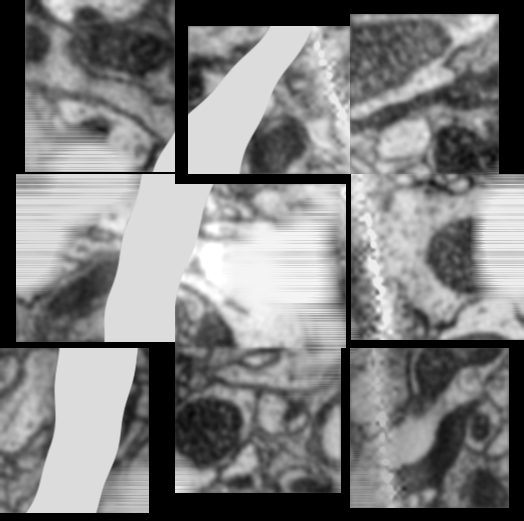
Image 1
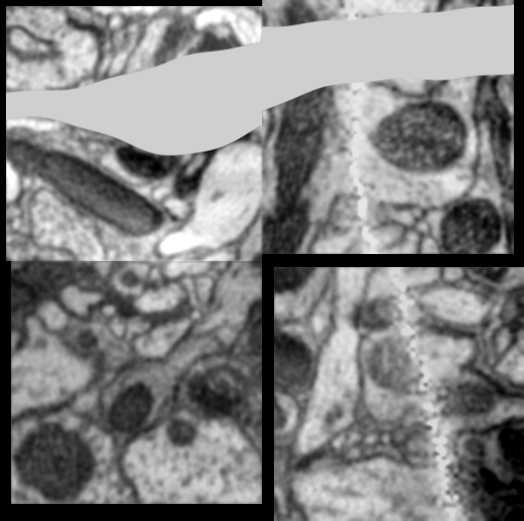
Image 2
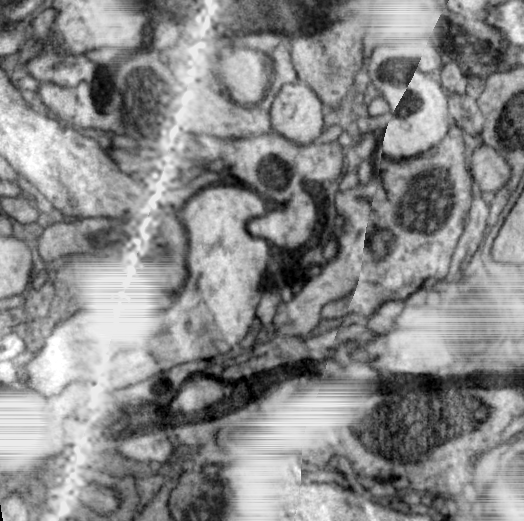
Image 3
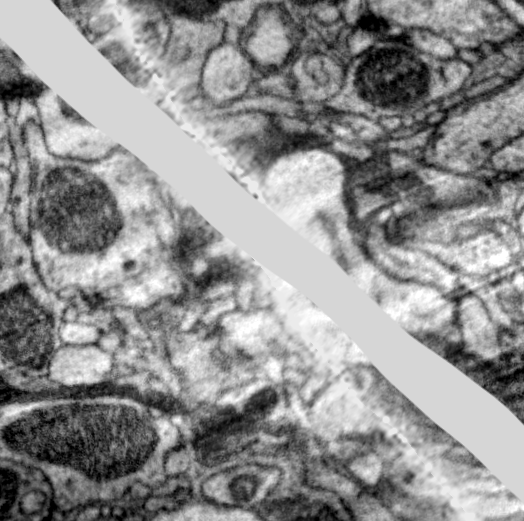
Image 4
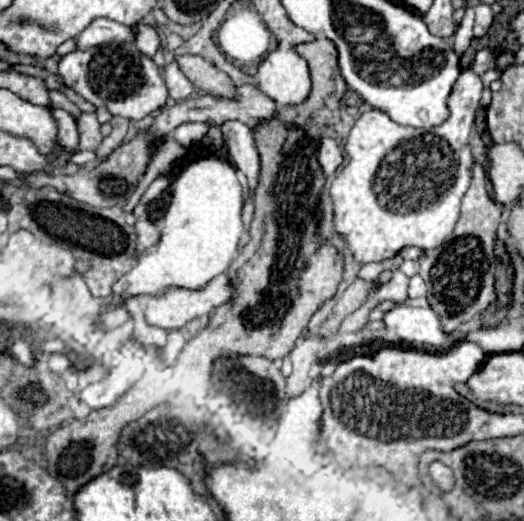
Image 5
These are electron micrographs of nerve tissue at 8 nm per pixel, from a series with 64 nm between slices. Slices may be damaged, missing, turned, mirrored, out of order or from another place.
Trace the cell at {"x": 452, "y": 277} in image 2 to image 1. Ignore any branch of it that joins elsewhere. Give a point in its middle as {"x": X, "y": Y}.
{"x": 420, "y": 172}

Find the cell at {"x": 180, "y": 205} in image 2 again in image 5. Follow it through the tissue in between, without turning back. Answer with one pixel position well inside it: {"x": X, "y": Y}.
{"x": 147, "y": 234}

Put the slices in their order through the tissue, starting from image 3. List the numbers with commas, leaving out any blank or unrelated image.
3, 4, 1, 5, 2

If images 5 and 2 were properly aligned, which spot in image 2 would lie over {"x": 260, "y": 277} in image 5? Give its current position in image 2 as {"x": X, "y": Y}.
{"x": 266, "y": 218}

